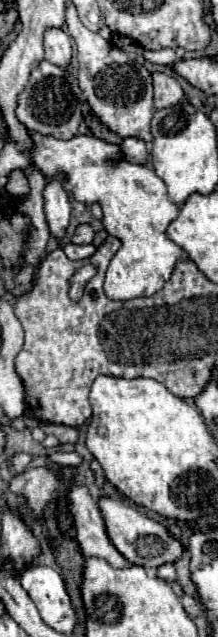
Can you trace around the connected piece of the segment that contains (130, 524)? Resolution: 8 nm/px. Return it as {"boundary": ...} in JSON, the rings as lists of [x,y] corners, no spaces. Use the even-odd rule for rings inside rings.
{"boundary":[[[100,497],[98,501],[104,525],[106,525],[106,533],[112,541],[112,545],[124,555],[124,559],[128,559],[134,565],[142,565],[144,569],[156,569],[158,565],[164,563],[174,563],[176,559],[180,559],[182,555],[182,543],[174,537],[170,537],[168,529],[164,525],[160,525],[158,521],[150,519],[146,513],[140,513],[138,509],[126,507],[120,499],[114,497]]]}

